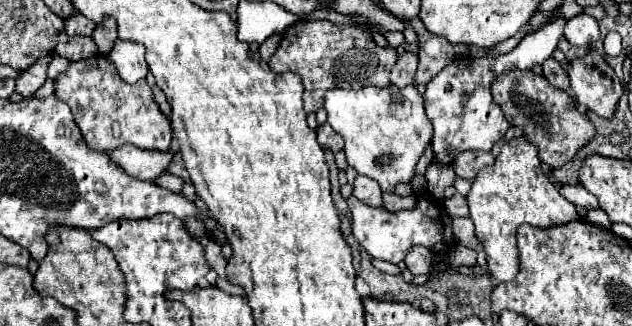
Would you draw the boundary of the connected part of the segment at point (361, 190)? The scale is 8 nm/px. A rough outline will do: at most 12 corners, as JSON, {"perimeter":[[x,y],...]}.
{"perimeter":[[357,176],[353,196],[381,206],[381,188],[373,178]]}

